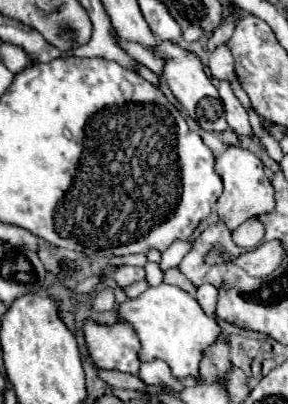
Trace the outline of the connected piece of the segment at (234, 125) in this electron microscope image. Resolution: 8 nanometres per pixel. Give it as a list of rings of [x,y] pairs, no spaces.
[[[220,81],[218,83],[218,93],[220,93],[220,99],[224,103],[224,111],[226,111],[226,119],[228,119],[230,129],[234,129],[238,135],[250,135],[252,127],[248,123],[248,113],[242,107],[242,103],[238,101],[238,97],[234,95],[230,83]]]

